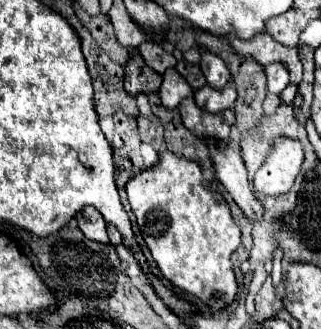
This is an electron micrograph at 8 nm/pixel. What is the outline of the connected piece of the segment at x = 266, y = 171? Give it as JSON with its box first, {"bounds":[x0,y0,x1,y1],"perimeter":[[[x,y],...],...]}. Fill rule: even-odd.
{"bounds":[254,135,304,195],"perimeter":[[[284,135],[274,139],[262,167],[254,175],[254,189],[262,195],[284,195],[292,189],[304,163],[304,149]]]}

